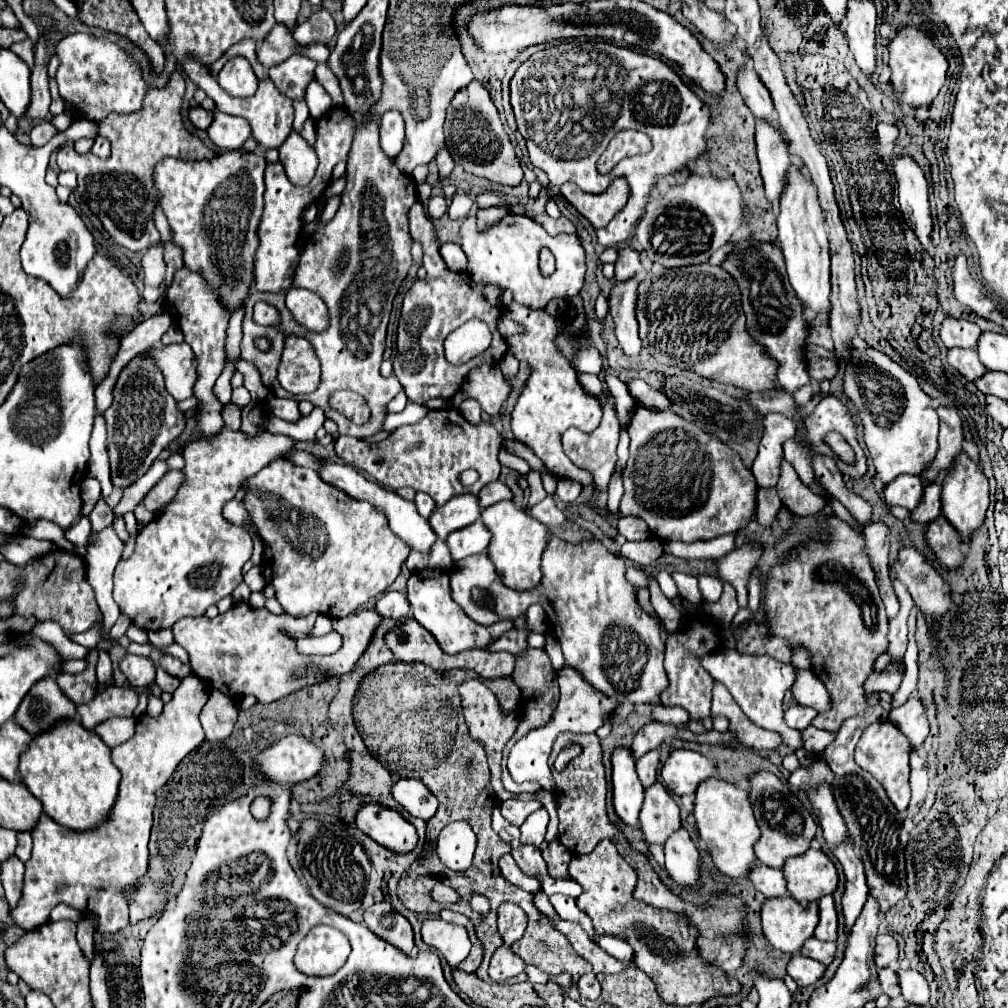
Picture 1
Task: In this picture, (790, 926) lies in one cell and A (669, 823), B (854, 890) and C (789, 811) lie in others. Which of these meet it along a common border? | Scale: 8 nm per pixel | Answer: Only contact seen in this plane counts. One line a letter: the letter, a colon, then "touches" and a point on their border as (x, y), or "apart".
A: apart
B: apart
C: apart

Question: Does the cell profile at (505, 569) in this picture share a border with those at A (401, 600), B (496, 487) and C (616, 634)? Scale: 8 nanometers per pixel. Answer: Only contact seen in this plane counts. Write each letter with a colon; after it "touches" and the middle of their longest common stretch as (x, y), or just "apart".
A: apart
B: touches (497, 502)
C: touches (514, 587)

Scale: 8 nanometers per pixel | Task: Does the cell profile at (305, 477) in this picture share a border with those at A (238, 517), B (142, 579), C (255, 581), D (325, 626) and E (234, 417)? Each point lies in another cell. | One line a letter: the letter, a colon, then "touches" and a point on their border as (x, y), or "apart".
A: touches (246, 512)
B: touches (262, 468)
C: touches (262, 573)
D: touches (325, 614)
E: apart

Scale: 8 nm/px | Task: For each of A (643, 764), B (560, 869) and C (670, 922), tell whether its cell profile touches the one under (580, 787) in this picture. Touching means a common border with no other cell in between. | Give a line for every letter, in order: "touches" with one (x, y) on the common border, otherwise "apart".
A: apart
B: touches (564, 846)
C: touches (596, 844)

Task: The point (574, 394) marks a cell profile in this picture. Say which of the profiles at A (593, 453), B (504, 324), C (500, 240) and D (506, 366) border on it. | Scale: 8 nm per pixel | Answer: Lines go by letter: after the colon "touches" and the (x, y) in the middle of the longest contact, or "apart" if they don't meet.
A: touches (582, 432)
B: touches (516, 323)
C: touches (528, 307)
D: touches (513, 355)

